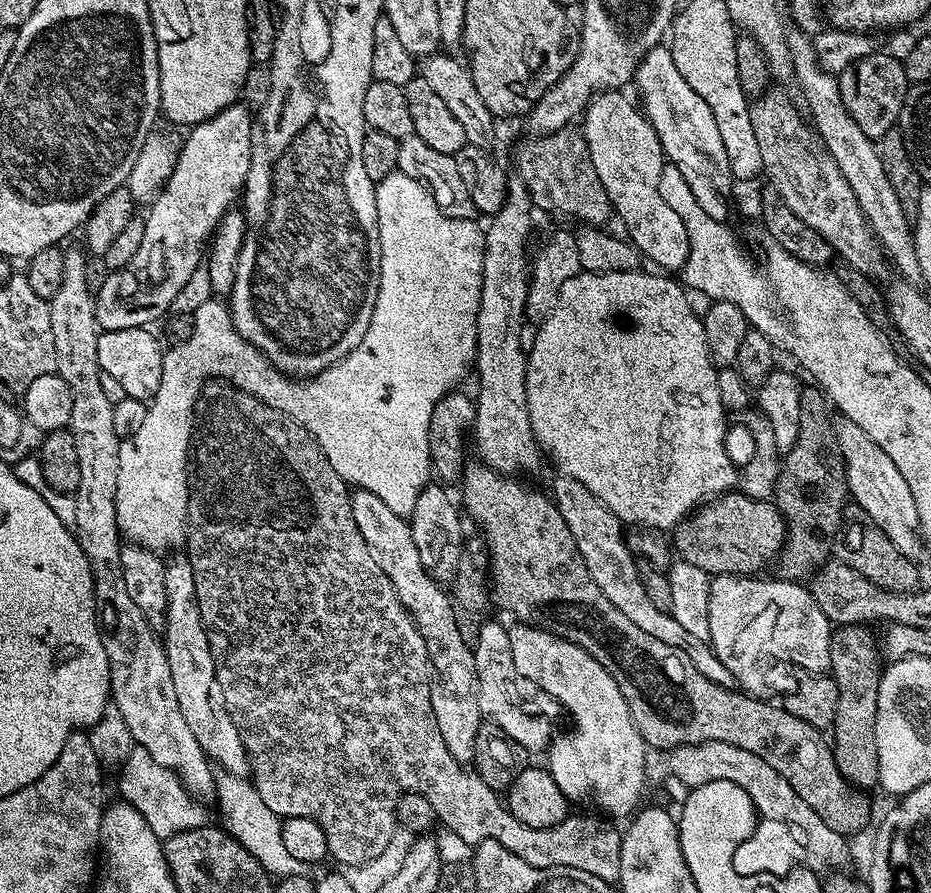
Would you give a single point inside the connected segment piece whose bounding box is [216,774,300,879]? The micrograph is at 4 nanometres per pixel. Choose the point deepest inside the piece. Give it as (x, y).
(252, 823)

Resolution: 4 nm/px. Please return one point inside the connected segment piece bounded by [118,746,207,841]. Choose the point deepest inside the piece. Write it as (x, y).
(155, 791)

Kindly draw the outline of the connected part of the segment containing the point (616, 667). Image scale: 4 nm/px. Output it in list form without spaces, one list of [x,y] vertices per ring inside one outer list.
[[[479,462],[469,463],[464,469],[464,504],[465,513],[472,515],[472,520],[480,524],[484,531],[484,540],[488,543],[486,555],[490,561],[490,584],[500,595],[500,604],[508,612],[513,612],[517,621],[529,626],[543,628],[545,632],[553,632],[555,636],[577,644],[586,654],[593,656],[595,660],[608,671],[610,678],[618,682],[618,690],[622,690],[622,698],[626,698],[626,706],[630,706],[630,714],[634,718],[634,726],[642,734],[645,745],[649,749],[664,748],[671,750],[676,748],[676,740],[680,740],[680,704],[688,704],[688,714],[684,724],[692,728],[692,738],[684,738],[687,744],[701,744],[707,740],[714,742],[730,742],[734,746],[742,746],[742,750],[750,750],[750,754],[758,754],[794,790],[798,790],[798,798],[830,826],[840,836],[852,838],[855,832],[860,832],[868,824],[868,815],[872,808],[863,791],[852,787],[836,769],[836,753],[826,741],[820,737],[816,728],[831,729],[836,722],[838,710],[838,686],[828,674],[808,674],[804,681],[788,696],[788,712],[779,708],[776,704],[767,704],[767,699],[748,695],[743,690],[726,686],[704,686],[702,674],[694,672],[694,662],[682,654],[674,646],[666,646],[666,642],[658,642],[646,630],[638,630],[602,590],[590,578],[590,570],[582,562],[578,554],[578,546],[574,542],[574,534],[570,534],[570,526],[566,526],[566,518],[556,509],[556,501],[551,495],[539,492],[528,484],[523,484],[523,479],[516,476],[505,476],[502,472],[495,472]]]

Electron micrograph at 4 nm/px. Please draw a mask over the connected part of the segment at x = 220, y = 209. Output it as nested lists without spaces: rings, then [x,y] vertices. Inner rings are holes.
[[[237,102],[214,114],[212,120],[195,125],[189,131],[192,133],[185,138],[184,145],[179,145],[176,165],[170,178],[144,216],[146,234],[142,238],[142,246],[138,246],[138,254],[134,254],[134,258],[130,258],[124,268],[109,271],[100,292],[95,293],[96,323],[103,331],[152,326],[160,315],[163,317],[171,309],[182,286],[190,282],[190,274],[201,268],[206,249],[224,213],[235,205],[232,204],[235,200],[237,203],[238,197],[244,191],[246,174],[250,170],[253,127],[253,113],[243,103]]]

